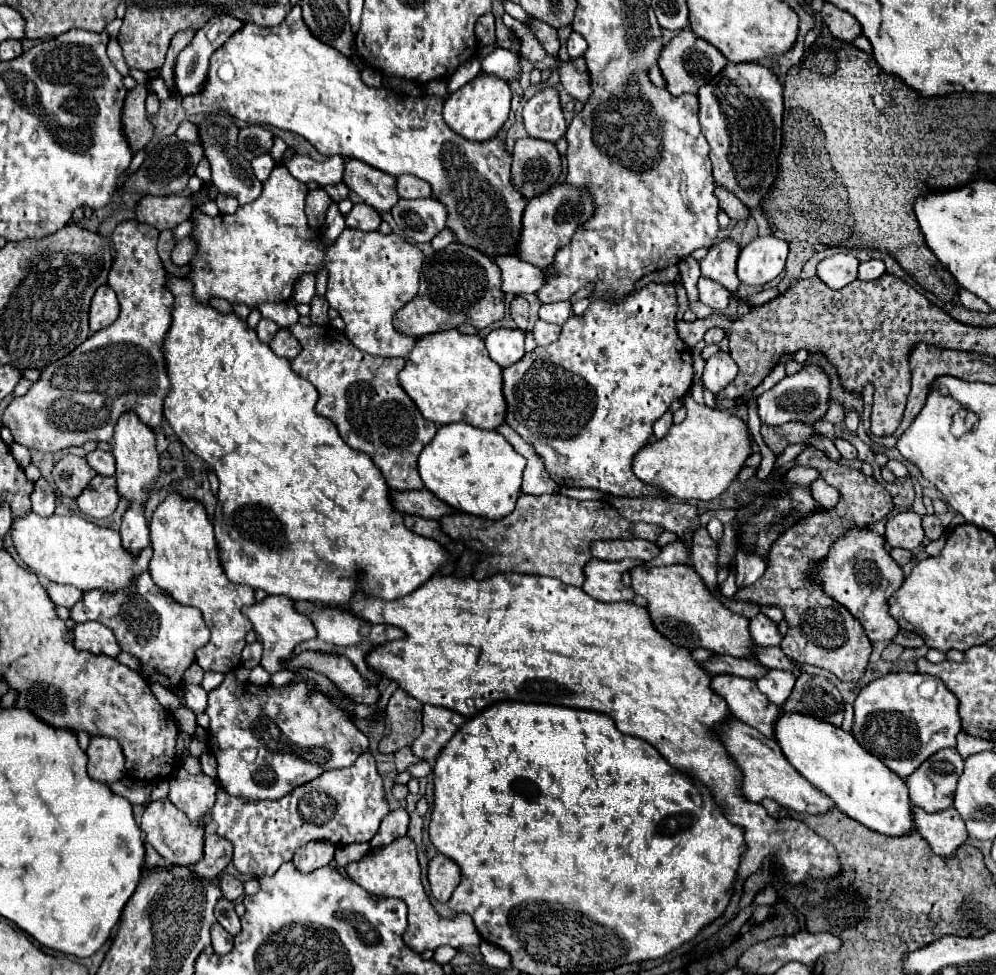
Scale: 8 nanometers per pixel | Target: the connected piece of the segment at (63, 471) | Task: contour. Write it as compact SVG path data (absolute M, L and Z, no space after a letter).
M64 455L52 469L56 487L68 497L78 497L94 475L96 471L86 463L86 459L74 455Z

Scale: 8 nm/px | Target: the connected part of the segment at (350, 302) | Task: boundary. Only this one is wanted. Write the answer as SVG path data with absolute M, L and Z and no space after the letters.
M276 165L270 173L270 177L262 183L262 193L256 201L238 207L234 215L216 215L208 217L200 211L192 213L194 219L194 233L192 237L198 241L198 253L190 261L192 271L188 279L194 283L194 295L198 301L208 303L210 297L224 297L228 301L246 303L248 307L256 307L262 301L270 303L284 303L292 297L294 283L304 273L318 273L322 267L328 267L328 303L334 307L340 317L346 323L346 337L358 347L360 351L366 351L370 355L380 357L406 357L408 351L414 345L412 337L400 335L392 319L406 303L412 301L418 293L418 277L420 267L424 261L422 251L408 243L400 235L382 235L378 231L364 235L362 231L350 231L344 229L342 235L336 239L334 245L324 247L322 239L308 229L306 215L304 215L304 197L308 193L308 187L300 183L298 179L292 179L288 175L288 169L284 165Z

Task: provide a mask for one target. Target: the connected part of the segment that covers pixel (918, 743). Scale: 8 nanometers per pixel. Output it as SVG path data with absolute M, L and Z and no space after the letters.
M886 673L868 685L864 685L854 701L854 725L852 735L854 739L874 757L878 757L890 771L894 771L898 777L908 777L924 759L928 759L932 753L956 745L956 735L960 733L960 717L958 717L958 699L944 687L944 683L938 683L938 689L934 697L924 699L918 693L918 687L922 681L930 679L930 675L924 673Z

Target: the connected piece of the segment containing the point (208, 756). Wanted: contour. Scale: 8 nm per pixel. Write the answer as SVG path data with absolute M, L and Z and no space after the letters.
M204 751L202 757L200 757L200 761L202 761L202 771L206 775L210 775L210 777L216 777L216 759L212 757L212 753Z

